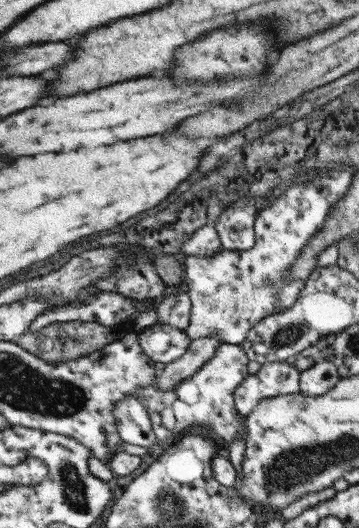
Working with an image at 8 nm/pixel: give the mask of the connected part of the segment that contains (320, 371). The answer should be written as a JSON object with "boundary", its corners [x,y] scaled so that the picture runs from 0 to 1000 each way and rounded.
{"boundary":[[[894,682],[833,706],[830,741],[858,750],[905,746],[944,720],[933,689]]]}

